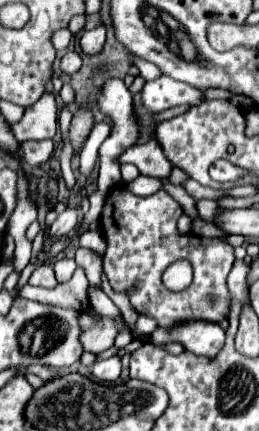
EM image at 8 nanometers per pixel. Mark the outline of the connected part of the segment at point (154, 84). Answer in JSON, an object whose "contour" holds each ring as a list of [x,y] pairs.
{"contour":[[[170,76],[146,82],[142,88],[142,102],[154,112],[164,112],[174,106],[198,106],[204,102],[202,90],[196,90],[184,82],[178,82]]]}

